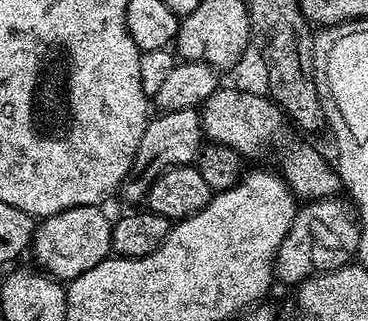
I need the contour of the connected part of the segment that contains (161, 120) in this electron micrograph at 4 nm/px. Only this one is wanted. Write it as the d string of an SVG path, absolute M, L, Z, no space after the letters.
M183 109L182 111L170 111L160 113L149 120L146 131L142 135L142 143L138 147L138 155L132 164L132 170L128 173L122 186L122 194L128 201L143 202L148 196L148 189L167 169L173 169L176 165L190 165L195 162L196 156L200 154L202 144L202 117L196 109Z

